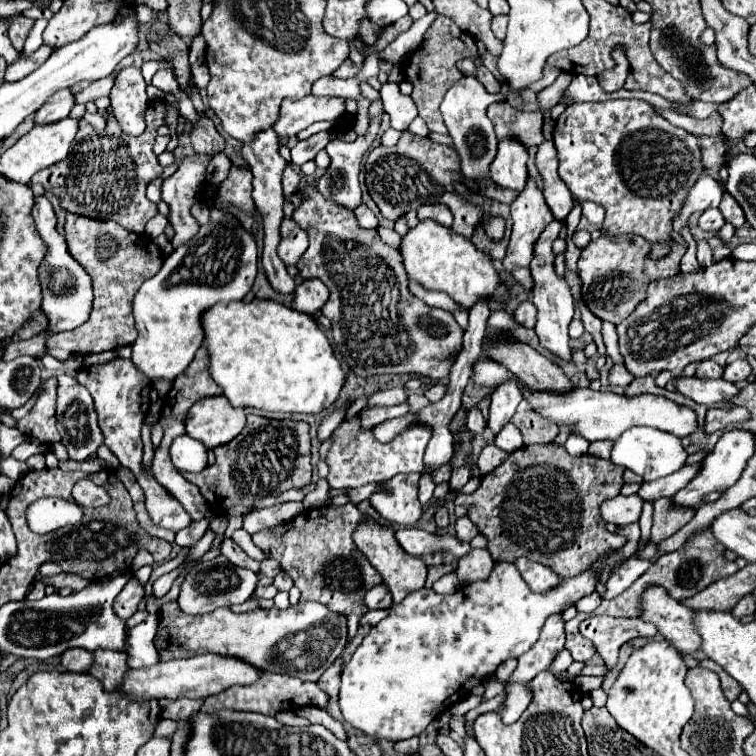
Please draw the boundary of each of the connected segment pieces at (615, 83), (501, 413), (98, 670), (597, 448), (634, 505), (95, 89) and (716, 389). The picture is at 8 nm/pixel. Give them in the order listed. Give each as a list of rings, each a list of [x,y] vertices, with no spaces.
[[[617,46],[613,50],[612,55],[615,57],[615,60],[620,60],[617,61],[617,67],[597,75],[597,81],[599,81],[603,91],[617,91],[617,89],[621,89],[625,79],[627,79],[627,75],[629,75],[629,63],[627,63],[624,49],[621,46]]]
[[[501,385],[499,389],[495,389],[495,393],[491,395],[487,427],[493,433],[499,433],[511,421],[521,399],[523,397],[519,397],[519,389],[515,389],[515,385]]]
[[[97,649],[93,655],[95,655],[95,661],[93,661],[89,673],[103,683],[105,691],[117,691],[123,683],[125,673],[129,671],[127,653]]]
[[[595,441],[589,445],[589,453],[597,455],[597,457],[609,457],[613,443],[611,441]]]
[[[617,495],[601,505],[601,515],[605,521],[615,525],[629,525],[639,521],[643,499],[637,495]]]
[[[109,77],[101,79],[101,81],[93,81],[81,93],[77,93],[77,101],[79,103],[87,103],[87,101],[95,101],[99,97],[109,97],[111,87],[113,87],[113,79],[109,79]]]
[[[675,377],[675,389],[695,403],[713,407],[723,399],[731,399],[739,389],[725,379],[699,379],[699,377]]]

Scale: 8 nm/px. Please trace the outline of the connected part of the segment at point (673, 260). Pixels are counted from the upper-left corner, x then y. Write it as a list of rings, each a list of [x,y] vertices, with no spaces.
[[[631,233],[627,235],[601,235],[599,239],[591,241],[579,257],[579,275],[583,281],[581,295],[587,307],[605,321],[619,325],[629,313],[635,309],[639,301],[643,301],[645,289],[651,281],[671,277],[679,273],[679,261],[687,249],[679,243],[673,245],[671,253],[663,257],[663,261],[653,261],[649,257],[647,243],[641,237]]]

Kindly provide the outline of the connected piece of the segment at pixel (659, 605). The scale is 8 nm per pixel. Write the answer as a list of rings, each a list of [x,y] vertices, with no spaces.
[[[647,585],[639,605],[639,619],[653,623],[661,637],[677,651],[691,653],[699,649],[699,637],[695,637],[695,629],[691,629],[691,613],[687,613],[685,605],[671,599],[661,585]]]

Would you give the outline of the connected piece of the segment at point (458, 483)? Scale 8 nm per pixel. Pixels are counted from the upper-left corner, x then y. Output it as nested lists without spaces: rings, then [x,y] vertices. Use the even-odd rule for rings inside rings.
[[[459,467],[459,469],[453,469],[453,473],[451,473],[451,479],[449,479],[449,483],[451,483],[451,491],[457,491],[457,489],[461,489],[467,481],[469,481],[469,469],[467,467]]]

